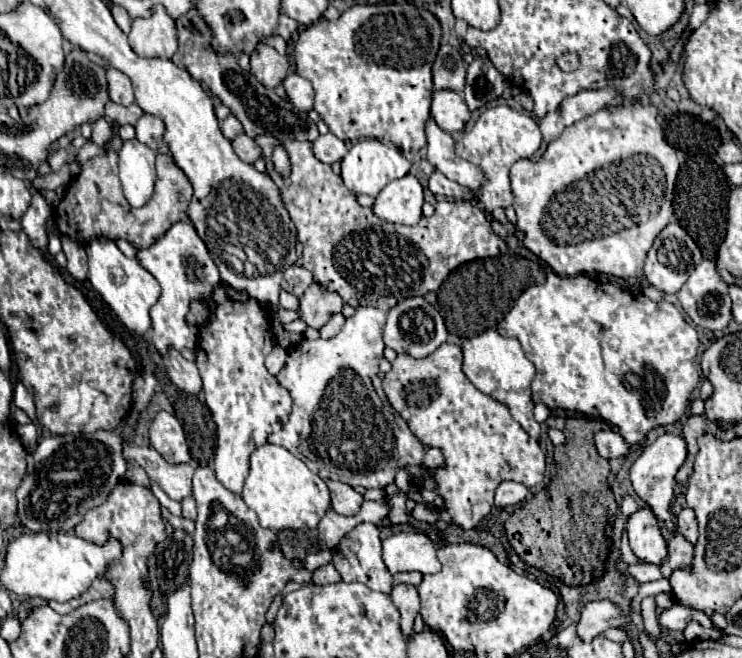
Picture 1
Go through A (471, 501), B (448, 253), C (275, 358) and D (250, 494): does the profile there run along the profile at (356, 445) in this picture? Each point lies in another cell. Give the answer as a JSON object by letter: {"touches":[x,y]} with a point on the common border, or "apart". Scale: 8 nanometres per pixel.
{"A":{"touches":[417,438]},"B":{"touches":[373,307]},"C":{"touches":[283,364]},"D":{"touches":[298,457]}}

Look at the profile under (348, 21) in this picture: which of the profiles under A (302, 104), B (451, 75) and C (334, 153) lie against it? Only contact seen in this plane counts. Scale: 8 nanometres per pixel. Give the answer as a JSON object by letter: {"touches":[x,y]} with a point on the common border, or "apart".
{"A":{"touches":[311,85]},"B":{"touches":[431,66]},"C":{"touches":[339,138]}}

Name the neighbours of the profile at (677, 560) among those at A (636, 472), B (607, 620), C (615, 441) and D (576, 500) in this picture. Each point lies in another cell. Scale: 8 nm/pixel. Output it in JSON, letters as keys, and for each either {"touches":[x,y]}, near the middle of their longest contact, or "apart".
{"A":{"touches":[667,525]},"B":"apart","C":"apart","D":"apart"}

